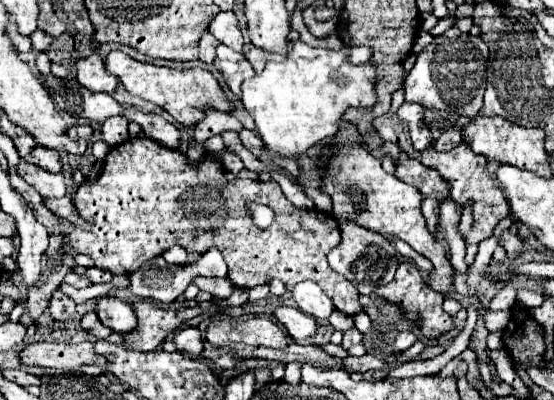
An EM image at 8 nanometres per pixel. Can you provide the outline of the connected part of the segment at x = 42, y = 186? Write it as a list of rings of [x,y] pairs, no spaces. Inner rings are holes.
[[[20,159],[16,167],[18,175],[32,185],[42,197],[64,197],[66,195],[66,185],[64,185],[64,175],[52,175],[48,171],[42,171],[40,167],[34,167]]]

